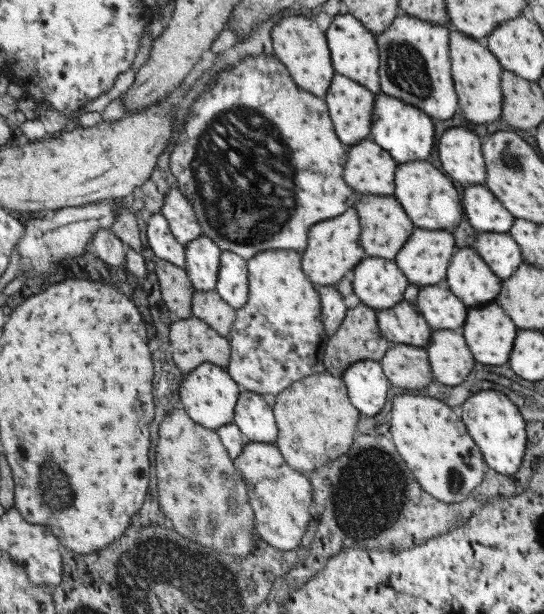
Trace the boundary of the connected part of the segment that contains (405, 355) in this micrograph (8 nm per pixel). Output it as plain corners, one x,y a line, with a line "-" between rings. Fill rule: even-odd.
392,344
379,362
392,388
425,388
435,384
427,356
423,348

